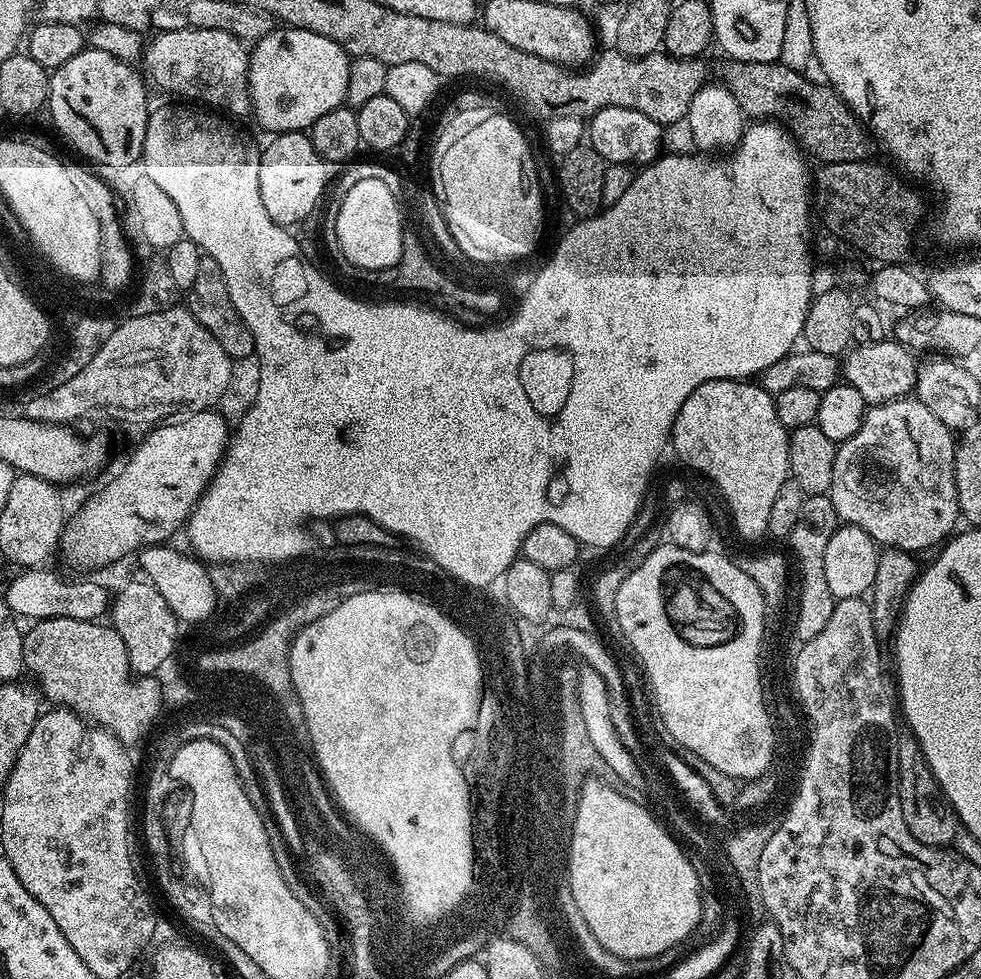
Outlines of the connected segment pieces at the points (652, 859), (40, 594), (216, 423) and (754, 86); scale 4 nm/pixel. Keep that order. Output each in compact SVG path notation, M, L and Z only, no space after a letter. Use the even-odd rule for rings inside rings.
M585 779L568 839L567 878L574 902L594 938L622 958L662 954L686 940L700 920L698 874L680 860L675 838L643 806L600 780Z
M47 567L25 568L19 573L17 580L8 584L8 593L3 593L3 600L17 617L32 616L33 621L45 620L51 616L62 618L78 618L79 620L99 621L105 615L110 604L110 596L104 593L100 584L92 580L84 580L81 584L71 584L68 580L56 580Z
M209 410L161 422L149 432L152 433L133 450L124 469L101 492L94 493L73 516L71 513L67 517L58 552L68 559L70 567L104 568L107 564L118 563L131 552L136 554L149 546L171 541L168 539L187 525L188 515L212 483L212 475L228 449L230 424L219 411Z
M738 62L725 63L723 83L728 85L730 94L742 106L745 117L756 122L779 122L792 133L793 140L813 161L818 160L821 165L830 163L867 161L868 151L874 148L874 141L863 122L851 112L845 102L827 82L811 84L805 73L790 70L782 63L767 64L766 62Z

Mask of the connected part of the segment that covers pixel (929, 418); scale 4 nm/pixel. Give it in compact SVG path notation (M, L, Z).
M901 398L891 400L885 404L871 405L865 411L862 426L858 426L858 434L854 434L849 440L843 441L836 449L836 457L834 458L834 478L832 479L832 505L836 511L837 517L845 524L853 524L862 530L866 530L866 534L870 534L870 538L875 540L877 545L887 546L889 548L901 548L903 552L911 552L913 554L921 554L927 548L935 549L937 546L943 545L957 531L958 525L961 523L962 517L960 507L958 506L958 490L956 489L956 471L954 470L954 462L956 461L957 441L954 439L953 429L948 428L942 422L942 418L934 415L934 410L930 410L930 406L926 406L915 398Z

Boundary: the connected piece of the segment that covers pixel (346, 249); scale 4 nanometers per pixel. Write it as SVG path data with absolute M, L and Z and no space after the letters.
M359 177L354 179L348 193L340 200L340 209L336 212L336 240L340 243L340 252L356 268L365 268L368 272L385 271L392 260L398 259L403 234L406 231L404 216L400 213L397 193L378 178Z

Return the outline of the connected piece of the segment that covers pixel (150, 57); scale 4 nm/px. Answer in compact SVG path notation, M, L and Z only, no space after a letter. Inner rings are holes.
M183 28L169 32L157 32L148 40L142 53L143 71L148 71L147 79L157 84L164 92L172 96L181 96L181 101L197 100L197 105L208 110L219 110L221 113L232 116L248 116L252 107L250 90L248 89L248 58L249 49L245 41L226 34L226 30L206 30L205 28Z

